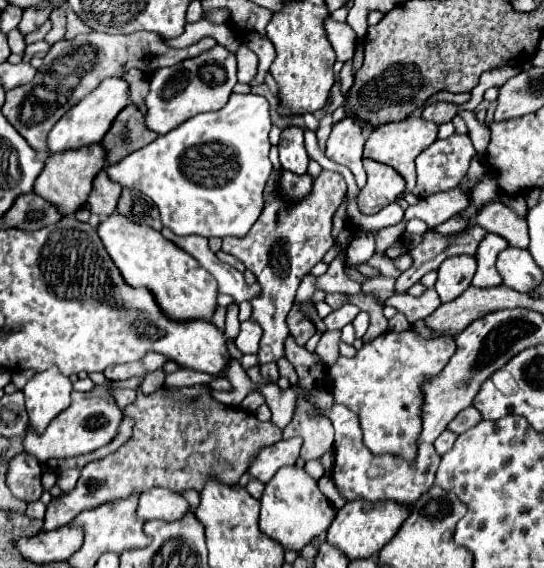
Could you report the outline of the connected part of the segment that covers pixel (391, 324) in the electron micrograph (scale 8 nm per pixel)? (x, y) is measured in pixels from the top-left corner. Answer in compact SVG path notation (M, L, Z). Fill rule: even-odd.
M398 312L394 317L388 320L388 330L401 332L408 330L410 325L404 314Z

